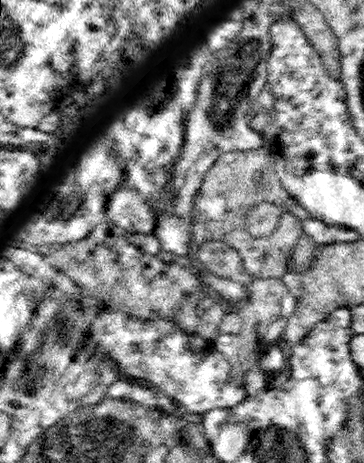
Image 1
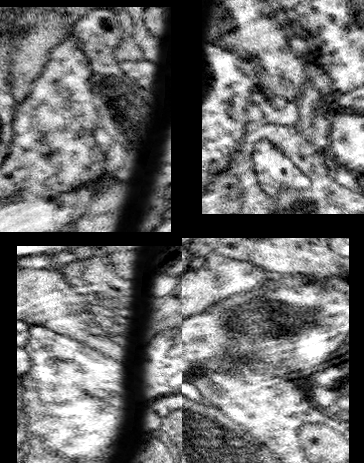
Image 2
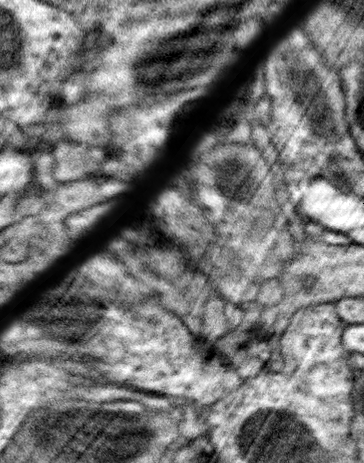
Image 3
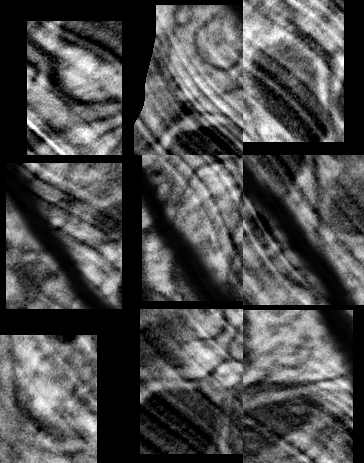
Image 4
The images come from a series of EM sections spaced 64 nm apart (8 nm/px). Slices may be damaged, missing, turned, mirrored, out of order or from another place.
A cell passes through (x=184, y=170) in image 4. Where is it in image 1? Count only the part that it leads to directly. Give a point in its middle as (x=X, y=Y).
(x=342, y=276)

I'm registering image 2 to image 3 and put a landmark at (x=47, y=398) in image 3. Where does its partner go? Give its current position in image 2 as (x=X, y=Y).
(x=242, y=420)

